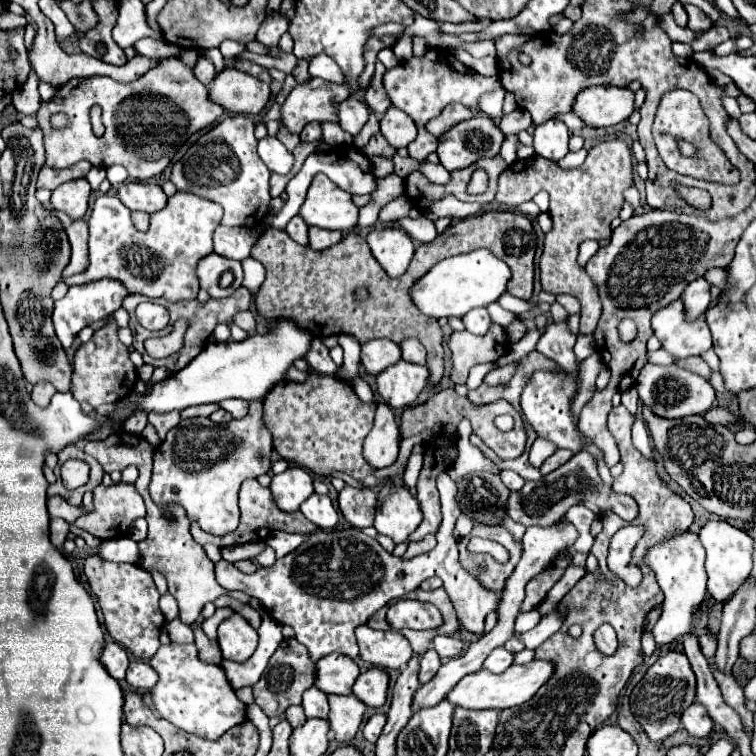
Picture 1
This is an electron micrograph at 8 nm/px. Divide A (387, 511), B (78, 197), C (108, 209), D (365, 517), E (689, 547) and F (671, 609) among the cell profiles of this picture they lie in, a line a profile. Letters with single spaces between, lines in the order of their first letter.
A
B
C
D
E F

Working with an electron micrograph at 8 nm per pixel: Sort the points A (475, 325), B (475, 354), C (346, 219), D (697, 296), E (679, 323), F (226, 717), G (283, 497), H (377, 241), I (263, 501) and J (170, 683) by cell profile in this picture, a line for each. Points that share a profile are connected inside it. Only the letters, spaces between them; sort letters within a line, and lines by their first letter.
A
B
C
D
E
F J
G
H
I

